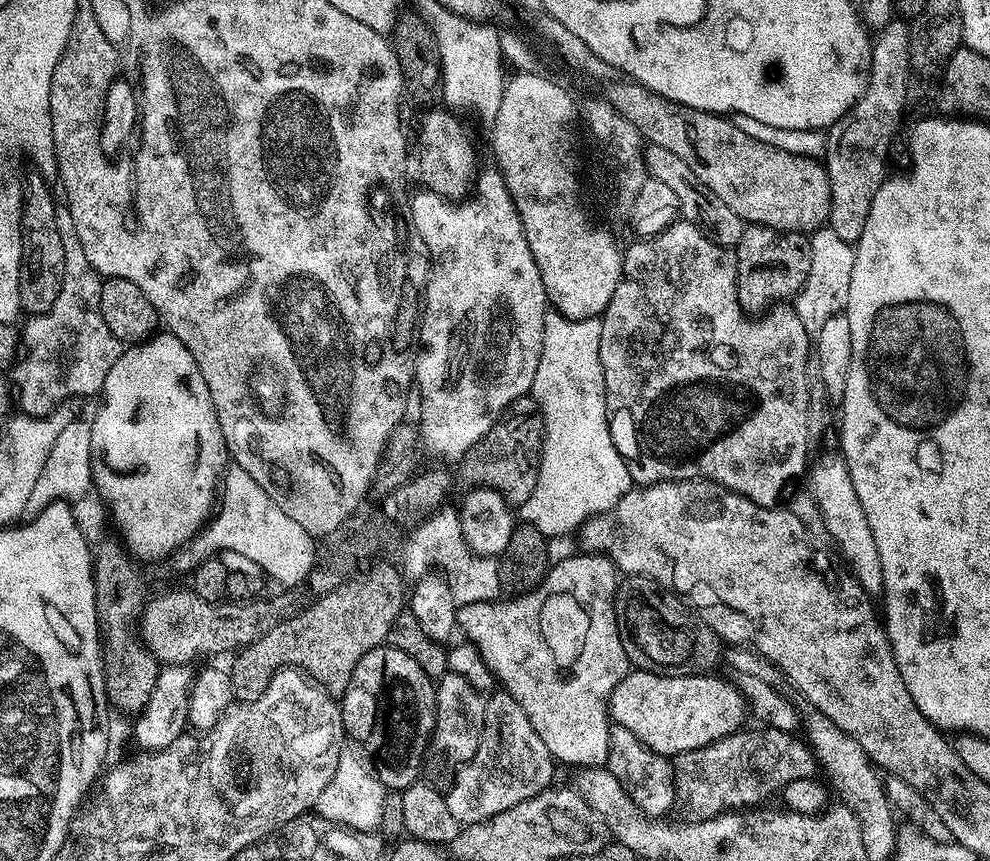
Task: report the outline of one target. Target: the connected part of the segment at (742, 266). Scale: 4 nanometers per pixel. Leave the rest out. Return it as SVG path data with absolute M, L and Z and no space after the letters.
M760 225L745 227L742 238L735 246L734 255L736 287L744 298L761 296L766 303L773 303L772 305L791 301L810 274L811 242L803 232L775 232L773 228L763 228Z

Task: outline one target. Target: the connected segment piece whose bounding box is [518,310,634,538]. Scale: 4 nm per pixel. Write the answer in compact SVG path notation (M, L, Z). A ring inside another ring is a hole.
M550 310L544 315L544 341L538 374L534 374L531 396L540 404L544 415L544 449L540 455L540 473L534 494L519 505L518 516L525 525L536 528L545 538L575 533L593 517L608 512L634 487L628 463L618 454L608 429L608 407L604 401L604 375L600 361L602 326L599 319L567 320L561 312Z

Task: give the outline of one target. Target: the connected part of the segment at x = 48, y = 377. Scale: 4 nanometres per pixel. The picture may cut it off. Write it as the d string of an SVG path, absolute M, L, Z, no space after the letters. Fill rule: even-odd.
M66 206L56 209L58 234L62 238L64 251L64 281L58 290L58 298L54 298L54 306L37 316L29 315L22 328L22 354L15 357L11 365L10 384L14 389L14 400L20 403L19 411L29 418L44 418L53 411L55 404L63 400L72 400L75 396L92 396L101 391L106 382L106 374L118 362L122 345L114 334L110 334L110 326L106 326L106 318L102 318L100 303L102 302L102 277L90 264L86 253L82 250L78 234L74 230L74 218Z

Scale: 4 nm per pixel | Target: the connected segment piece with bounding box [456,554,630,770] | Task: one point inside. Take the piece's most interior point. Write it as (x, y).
(556, 650)

